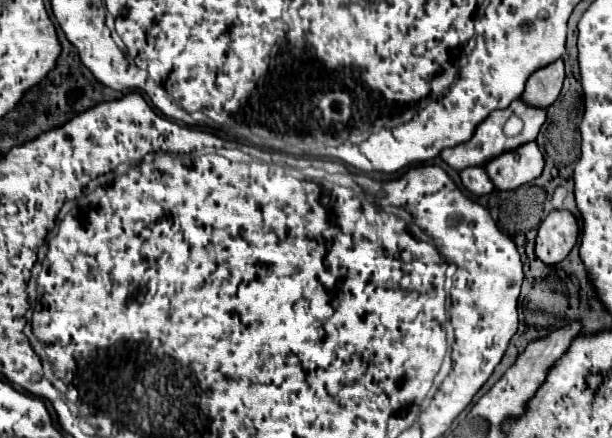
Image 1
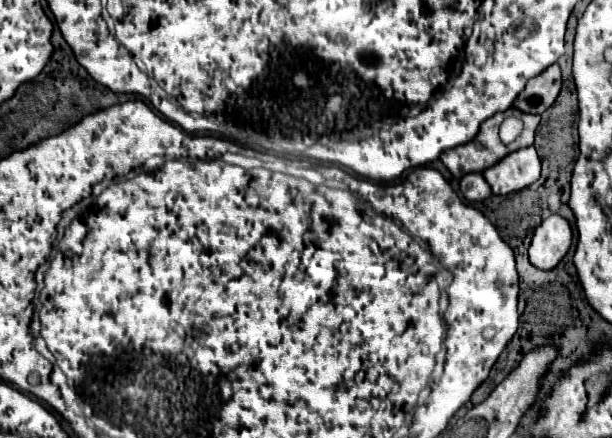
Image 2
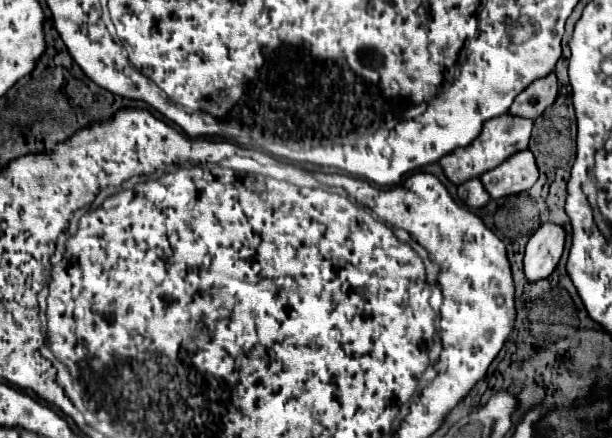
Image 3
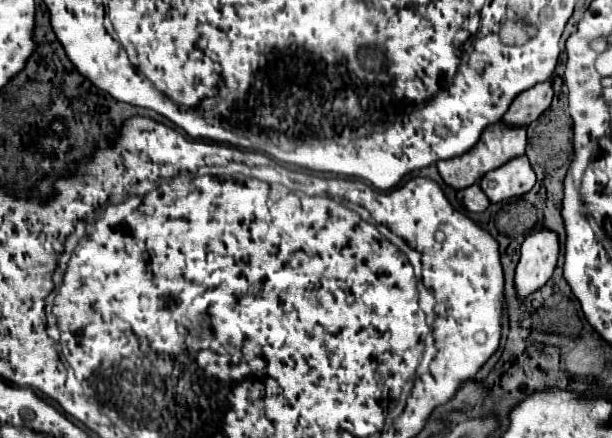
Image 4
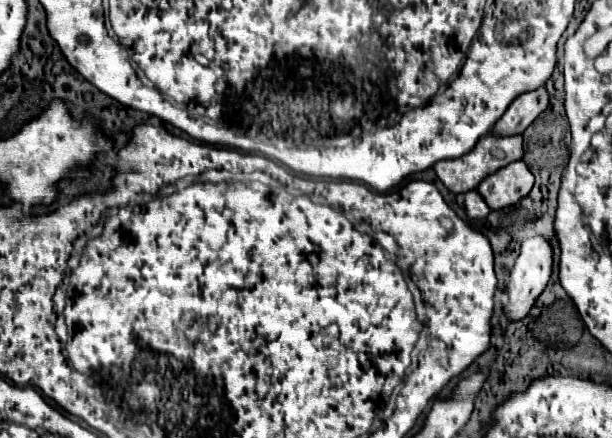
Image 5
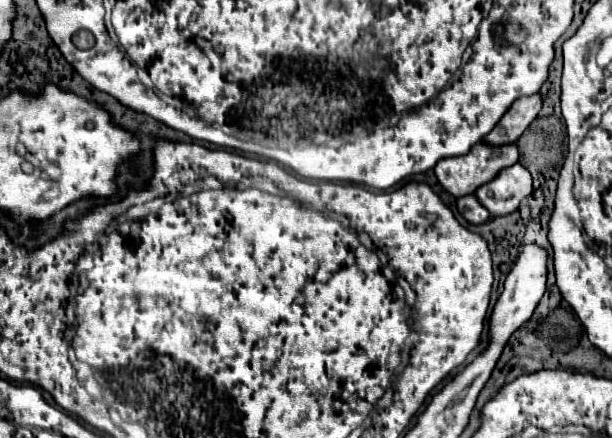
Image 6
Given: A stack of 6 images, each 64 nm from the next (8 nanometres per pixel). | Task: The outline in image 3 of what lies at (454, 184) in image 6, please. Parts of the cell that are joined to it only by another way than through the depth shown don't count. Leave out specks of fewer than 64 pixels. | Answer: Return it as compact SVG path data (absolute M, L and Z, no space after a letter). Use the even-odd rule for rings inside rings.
M510 112L484 122L480 136L472 144L468 144L466 148L456 148L454 152L442 156L440 164L442 164L448 180L454 182L454 184L462 184L462 182L466 182L470 178L478 178L478 176L482 176L482 172L488 172L494 166L502 164L508 156L512 156L512 154L516 154L520 150L526 150L528 142L530 142L532 126L534 126L534 120L512 116Z

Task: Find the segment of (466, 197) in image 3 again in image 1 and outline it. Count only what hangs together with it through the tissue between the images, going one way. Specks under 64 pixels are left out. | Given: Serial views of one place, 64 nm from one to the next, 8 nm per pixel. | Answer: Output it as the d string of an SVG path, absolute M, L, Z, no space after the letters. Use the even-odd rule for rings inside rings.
M484 166L464 168L464 170L460 172L460 178L462 178L462 184L464 184L470 192L474 192L474 194L478 194L478 196L490 194L490 192L494 190L494 184L492 184L490 178L486 176Z

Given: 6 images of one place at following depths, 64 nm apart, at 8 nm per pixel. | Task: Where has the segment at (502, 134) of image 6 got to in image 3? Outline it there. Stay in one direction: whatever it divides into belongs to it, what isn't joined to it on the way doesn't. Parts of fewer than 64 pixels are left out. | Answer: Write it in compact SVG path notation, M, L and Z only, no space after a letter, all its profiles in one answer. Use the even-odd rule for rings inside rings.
M550 72L544 78L534 80L522 94L516 96L510 112L522 118L538 118L548 106L554 104L558 96L558 80L556 74Z

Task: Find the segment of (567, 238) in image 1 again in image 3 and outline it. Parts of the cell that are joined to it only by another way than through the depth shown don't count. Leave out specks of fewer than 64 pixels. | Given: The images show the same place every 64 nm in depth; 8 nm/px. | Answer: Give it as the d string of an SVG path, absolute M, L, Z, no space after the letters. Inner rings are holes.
M542 224L528 240L524 254L524 274L528 280L548 278L564 252L566 230L560 224Z

